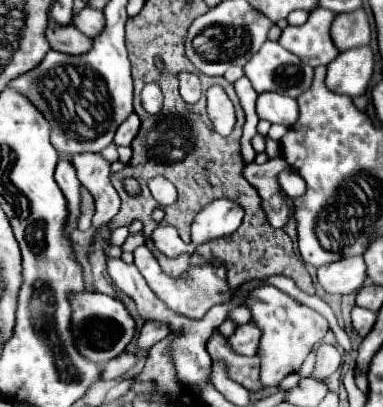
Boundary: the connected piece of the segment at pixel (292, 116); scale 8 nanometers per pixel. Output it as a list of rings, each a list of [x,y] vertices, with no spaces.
[[[260,93],[256,101],[256,113],[260,119],[290,127],[298,119],[296,99],[280,93]]]

